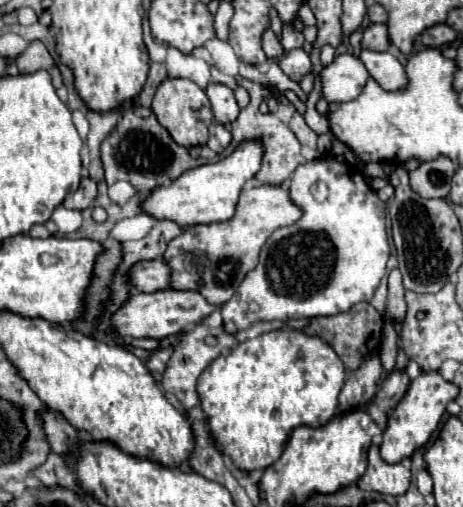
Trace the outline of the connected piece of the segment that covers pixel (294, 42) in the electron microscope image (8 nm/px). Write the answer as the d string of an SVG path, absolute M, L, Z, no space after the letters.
M286 24L284 28L282 28L282 46L284 46L284 50L288 52L288 50L292 50L292 48L300 48L302 44L304 44L304 36L302 36L302 32L296 32L294 28L292 28L292 24Z

